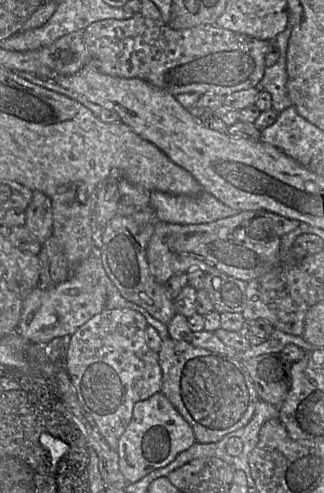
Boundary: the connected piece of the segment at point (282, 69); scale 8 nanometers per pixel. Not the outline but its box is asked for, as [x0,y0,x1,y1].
[258,54,292,112]

